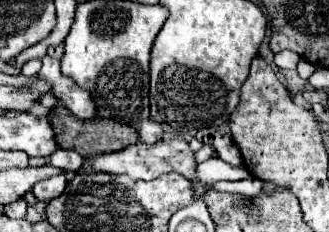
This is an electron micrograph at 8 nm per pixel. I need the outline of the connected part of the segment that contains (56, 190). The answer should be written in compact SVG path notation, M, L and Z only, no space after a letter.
M54 175L50 179L44 179L44 181L38 181L34 187L32 187L32 193L38 201L52 201L54 197L58 197L64 187L66 187L66 181L68 177L66 175Z

